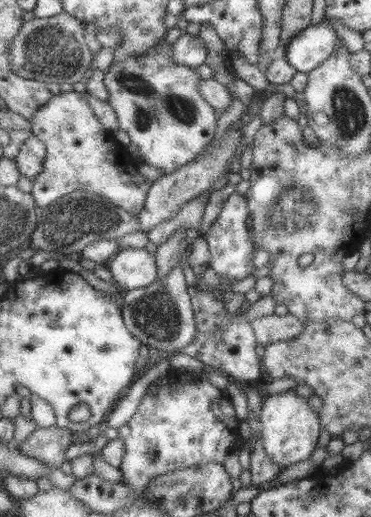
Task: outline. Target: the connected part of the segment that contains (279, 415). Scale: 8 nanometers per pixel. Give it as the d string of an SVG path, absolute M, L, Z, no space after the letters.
M295 387L278 394L269 395L261 408L260 421L262 424L262 436L265 449L273 459L282 465L282 468L289 467L293 463L311 459L317 435L319 435L319 418L309 405L309 399L297 395Z

